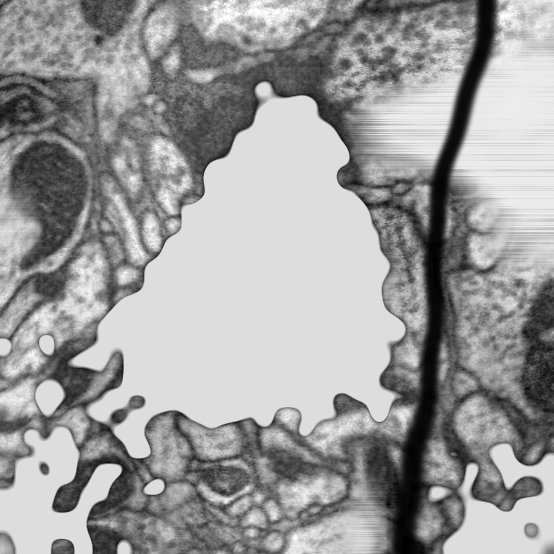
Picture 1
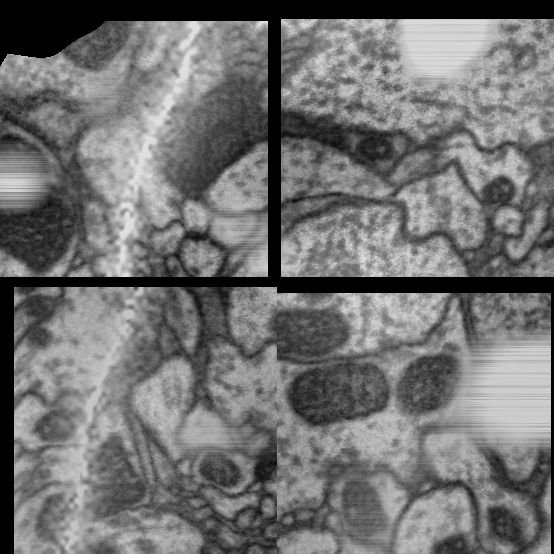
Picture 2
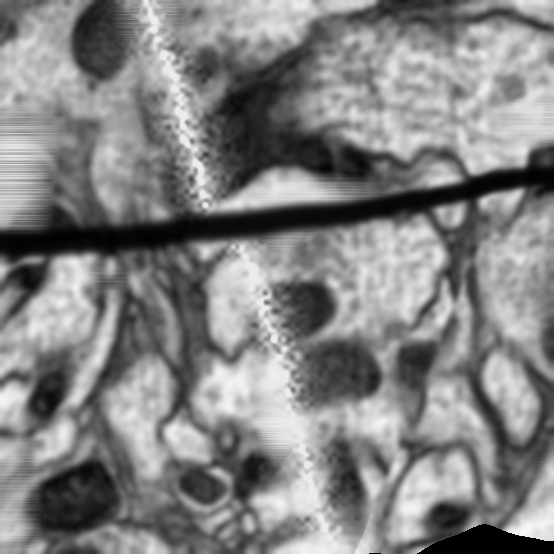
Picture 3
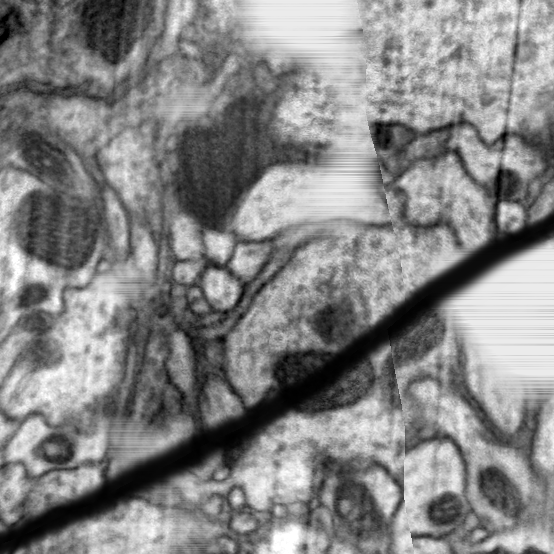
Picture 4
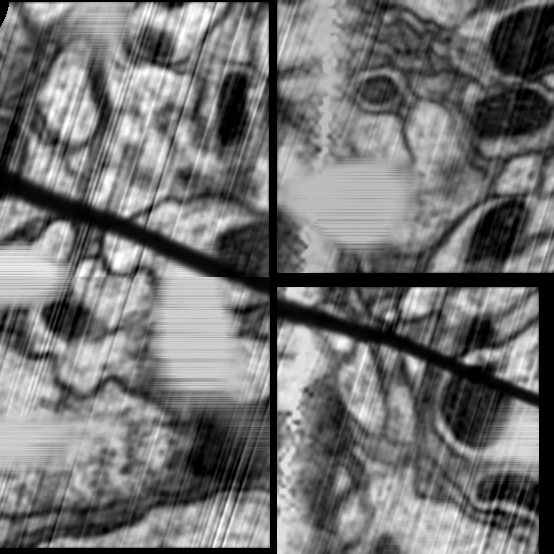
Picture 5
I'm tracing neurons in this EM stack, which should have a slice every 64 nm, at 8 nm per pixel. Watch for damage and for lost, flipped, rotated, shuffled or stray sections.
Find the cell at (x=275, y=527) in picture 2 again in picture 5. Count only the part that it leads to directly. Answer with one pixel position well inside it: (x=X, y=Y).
(x=353, y=14)

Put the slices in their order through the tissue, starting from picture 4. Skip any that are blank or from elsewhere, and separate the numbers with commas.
4, 2, 3, 1, 5

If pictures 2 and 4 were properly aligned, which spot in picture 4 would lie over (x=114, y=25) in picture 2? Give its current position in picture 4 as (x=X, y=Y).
(x=131, y=16)

